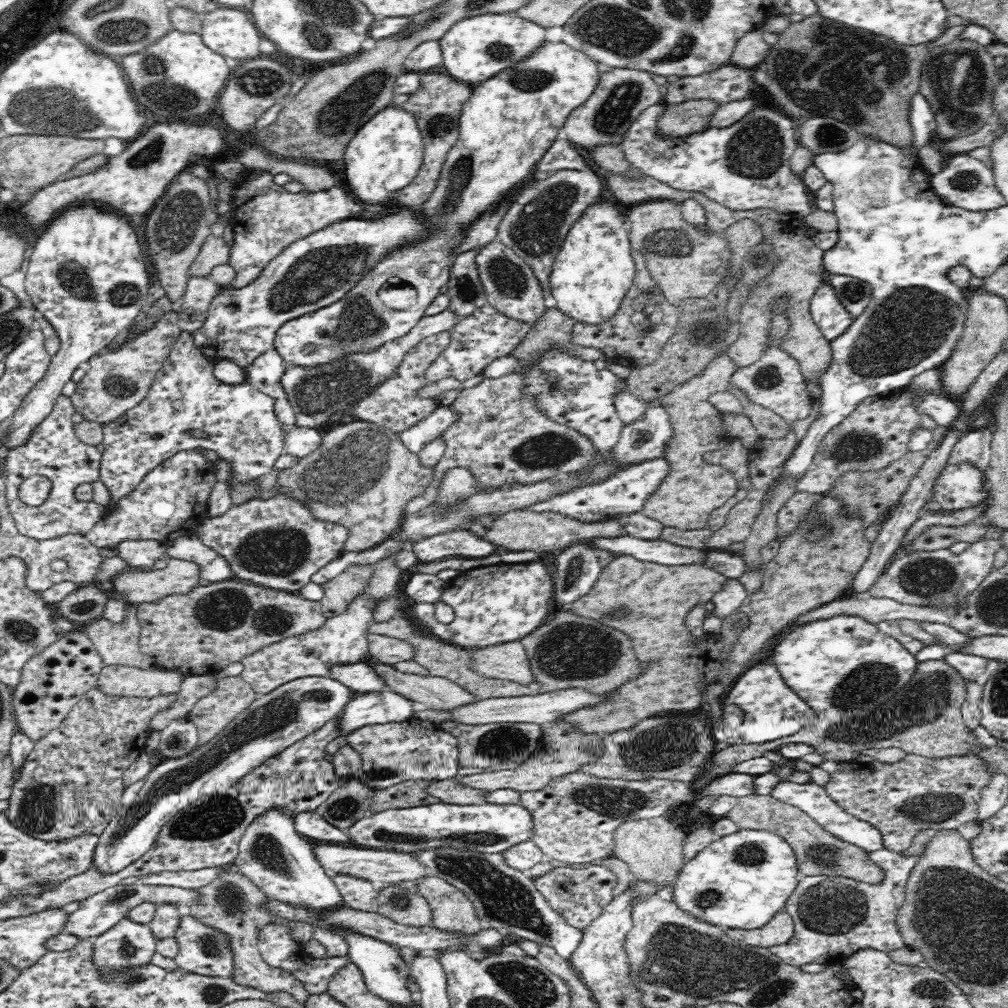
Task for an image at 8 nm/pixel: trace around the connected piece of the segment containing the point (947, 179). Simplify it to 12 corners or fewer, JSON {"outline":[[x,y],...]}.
{"outline":[[954,154],[930,177],[936,195],[964,210],[1007,204],[992,168]]}

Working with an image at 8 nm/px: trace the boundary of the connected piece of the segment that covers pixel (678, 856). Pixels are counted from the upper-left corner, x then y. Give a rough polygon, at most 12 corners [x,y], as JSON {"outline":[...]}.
{"outline":[[665,815],[630,819],[613,856],[666,896],[685,863],[684,830]]}

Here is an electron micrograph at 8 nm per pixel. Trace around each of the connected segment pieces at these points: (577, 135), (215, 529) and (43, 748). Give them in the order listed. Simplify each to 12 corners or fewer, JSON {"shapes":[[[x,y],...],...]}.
{"shapes":[[[602,72],[561,136],[619,146],[639,114],[664,103],[653,73]],[[284,494],[194,534],[235,580],[295,594],[340,556],[342,524]],[[94,687],[34,743],[6,816],[100,836],[179,693]]]}

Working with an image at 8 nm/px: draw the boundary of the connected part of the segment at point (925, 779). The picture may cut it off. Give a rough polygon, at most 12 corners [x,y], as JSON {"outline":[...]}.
{"outline":[[977,750],[817,765],[754,793],[830,774],[828,795],[908,850],[920,830],[976,821],[990,778]]}

